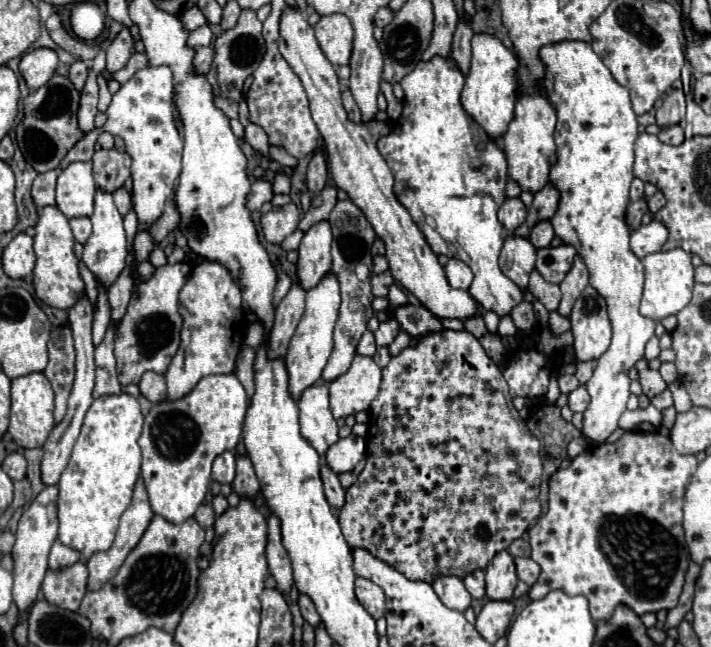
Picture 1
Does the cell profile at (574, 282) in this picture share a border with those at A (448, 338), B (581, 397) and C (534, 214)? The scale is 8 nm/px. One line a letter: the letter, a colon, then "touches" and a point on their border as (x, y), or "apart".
A: apart
B: apart
C: apart

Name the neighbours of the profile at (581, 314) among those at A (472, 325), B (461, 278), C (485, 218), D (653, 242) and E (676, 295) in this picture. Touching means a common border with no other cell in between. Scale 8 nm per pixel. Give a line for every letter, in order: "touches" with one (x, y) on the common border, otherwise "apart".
A: apart
B: apart
C: apart
D: apart
E: apart

